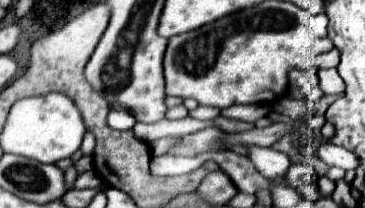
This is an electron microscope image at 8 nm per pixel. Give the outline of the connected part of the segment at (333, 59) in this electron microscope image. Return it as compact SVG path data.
M332 49L332 51L328 51L328 53L322 53L322 55L318 55L318 57L314 59L316 69L330 69L330 67L336 67L338 63L340 63L340 53L338 53L338 49Z

